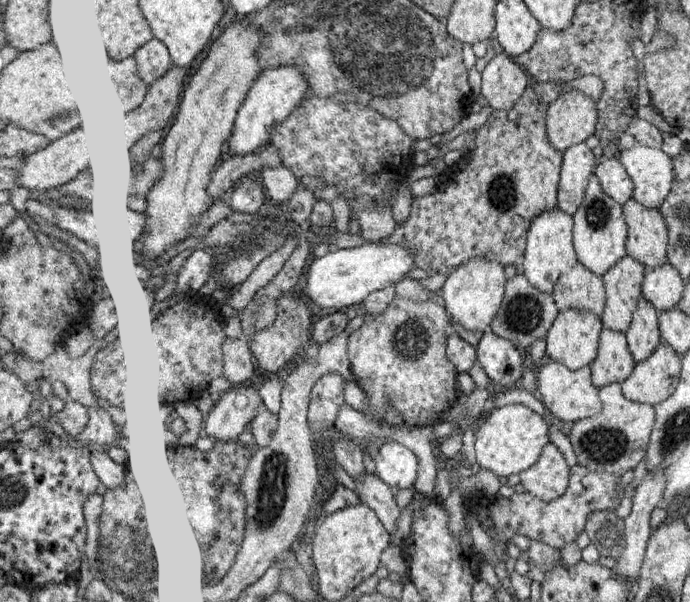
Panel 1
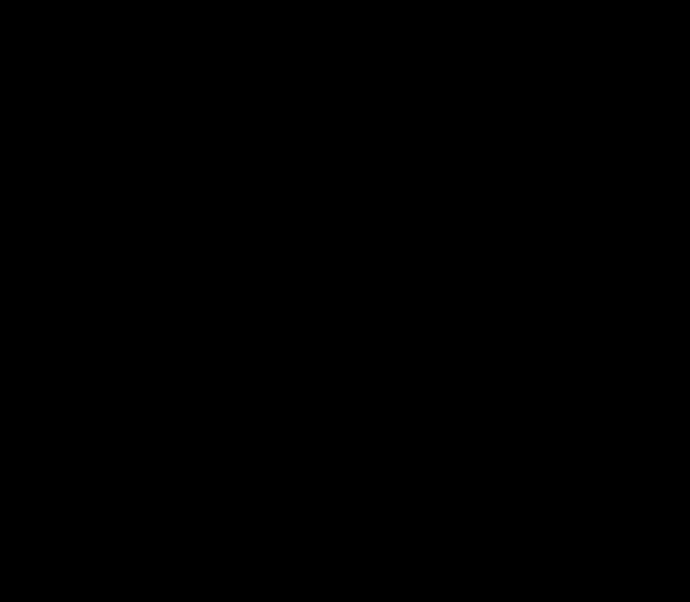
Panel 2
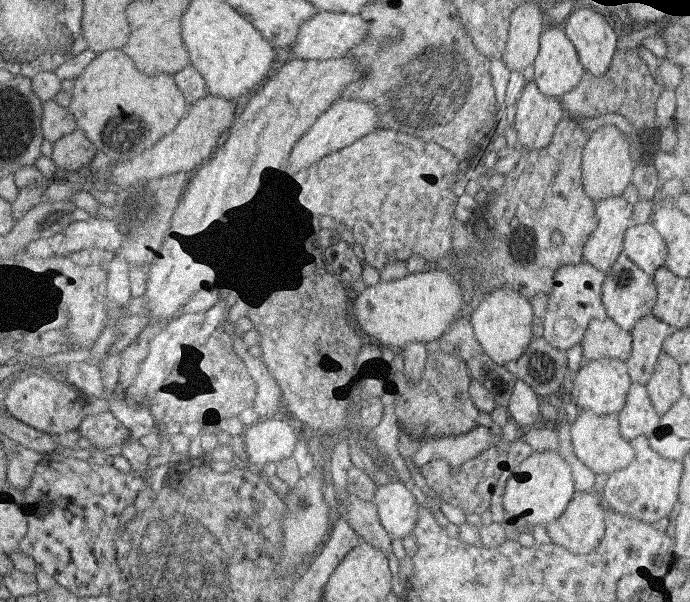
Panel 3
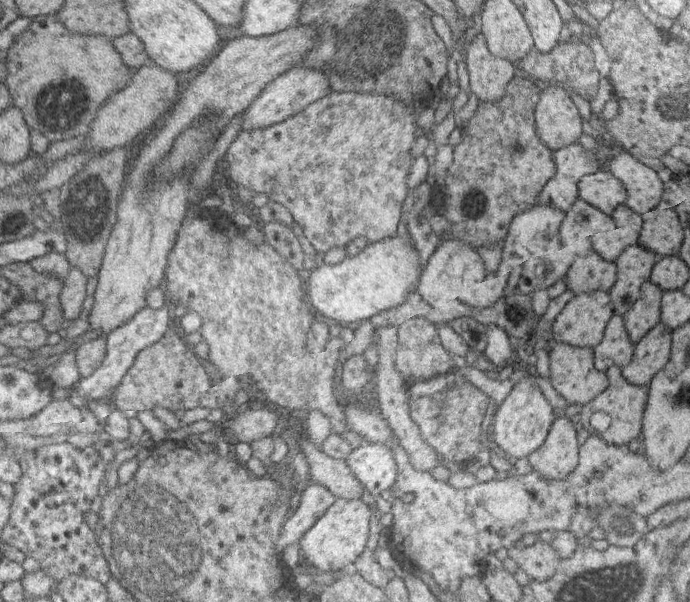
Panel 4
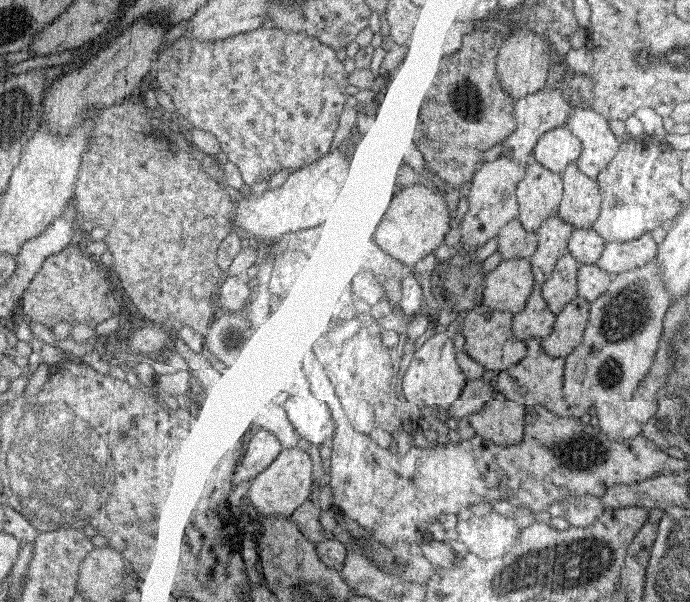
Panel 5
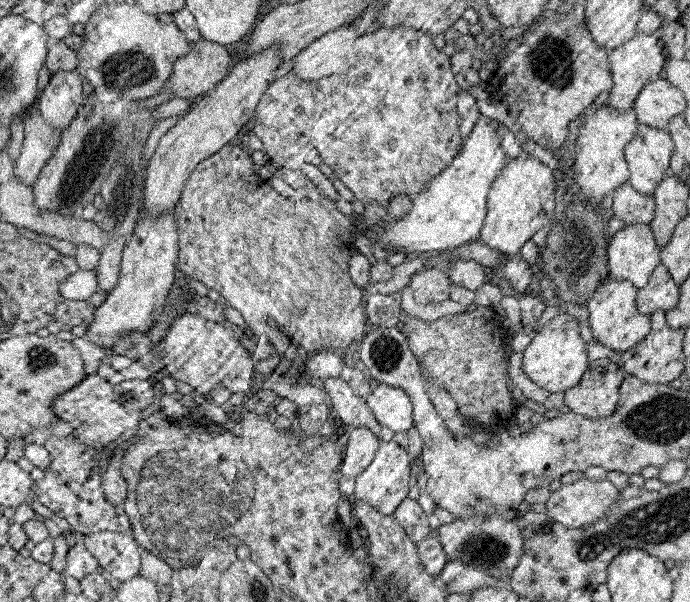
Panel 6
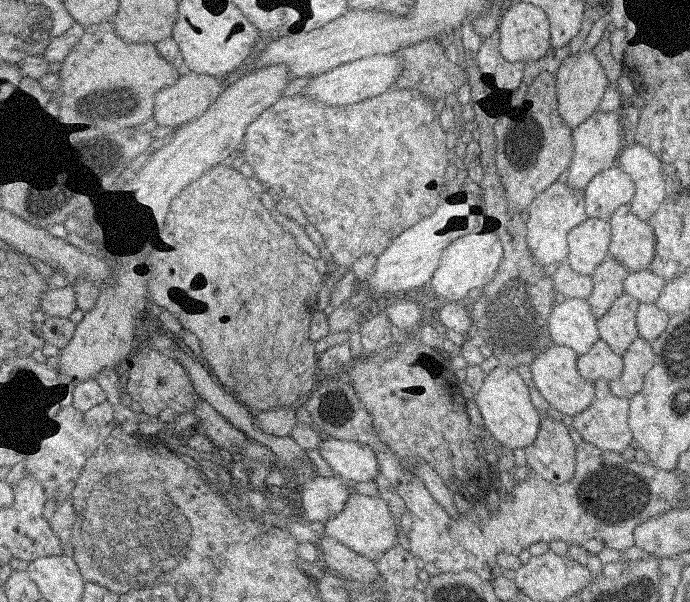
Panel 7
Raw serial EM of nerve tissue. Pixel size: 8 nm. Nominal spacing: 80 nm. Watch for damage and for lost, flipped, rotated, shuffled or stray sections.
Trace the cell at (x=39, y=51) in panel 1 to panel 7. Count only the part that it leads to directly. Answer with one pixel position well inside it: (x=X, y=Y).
(x=112, y=83)

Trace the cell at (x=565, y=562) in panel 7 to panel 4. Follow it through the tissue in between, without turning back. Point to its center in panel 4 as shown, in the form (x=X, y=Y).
(x=538, y=562)

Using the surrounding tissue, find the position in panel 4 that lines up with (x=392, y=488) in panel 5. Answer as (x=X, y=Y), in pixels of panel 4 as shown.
(x=450, y=522)

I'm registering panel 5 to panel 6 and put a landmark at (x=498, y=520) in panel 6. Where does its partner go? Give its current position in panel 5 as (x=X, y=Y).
(x=404, y=536)

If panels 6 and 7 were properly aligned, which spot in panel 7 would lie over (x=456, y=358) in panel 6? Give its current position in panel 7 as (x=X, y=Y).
(x=414, y=407)

